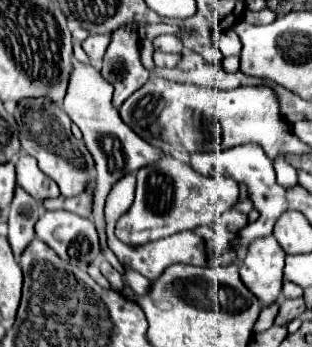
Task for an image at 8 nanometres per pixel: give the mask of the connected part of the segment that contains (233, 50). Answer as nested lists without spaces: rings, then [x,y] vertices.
[[[227,31],[225,33],[227,35],[227,43],[225,43],[225,55],[239,55],[239,51],[241,51],[241,45],[239,45],[239,39],[235,37],[235,33],[233,31]]]

